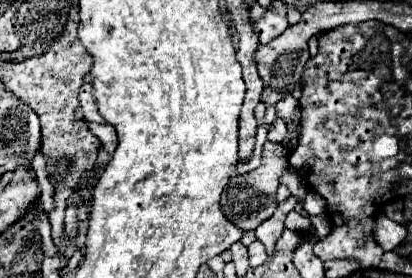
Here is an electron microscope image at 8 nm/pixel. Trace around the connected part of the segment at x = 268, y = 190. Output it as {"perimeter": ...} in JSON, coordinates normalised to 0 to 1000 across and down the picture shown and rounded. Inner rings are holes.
{"perimeter":[[[643,507],[633,601],[624,601],[619,615],[600,622],[600,629],[561,637],[536,701],[536,752],[551,773],[551,788],[566,795],[570,809],[580,809],[590,831],[624,824],[638,795],[648,795],[672,752],[672,723],[667,723],[672,665],[677,665],[677,637],[687,629],[692,608],[697,608],[697,536],[663,507]]]}

